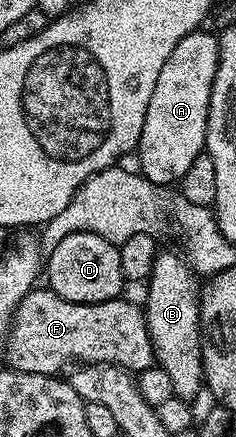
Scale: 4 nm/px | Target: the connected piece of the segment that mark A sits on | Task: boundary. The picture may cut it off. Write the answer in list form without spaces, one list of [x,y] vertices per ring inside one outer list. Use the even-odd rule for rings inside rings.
[[[205,30],[187,33],[187,37],[171,49],[171,57],[163,61],[159,81],[155,81],[155,89],[151,89],[151,101],[147,101],[147,117],[143,117],[143,133],[137,142],[135,158],[141,162],[140,174],[158,185],[180,184],[183,173],[191,169],[191,161],[205,149],[207,113],[215,69],[219,65],[218,36]]]

